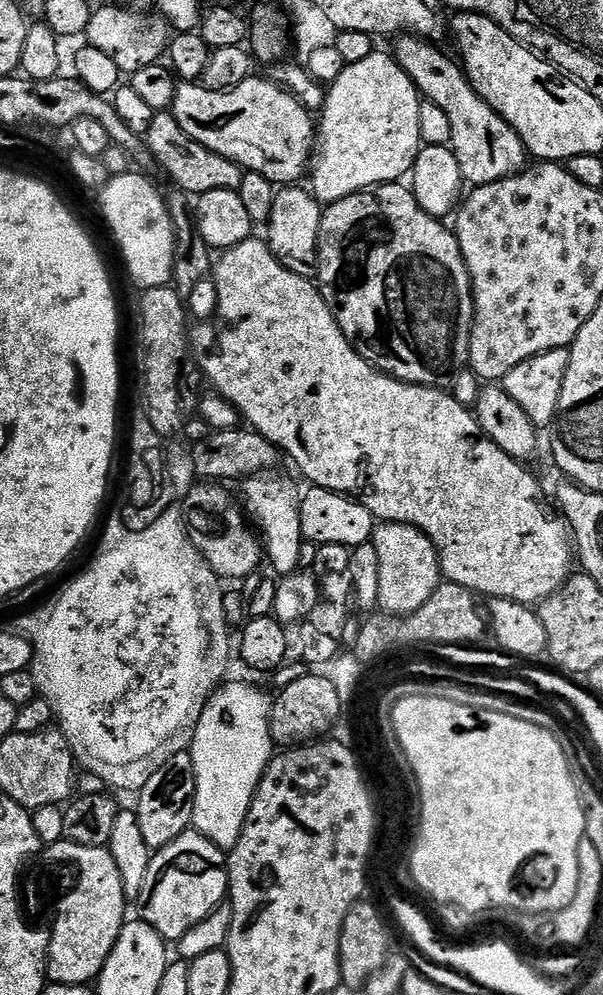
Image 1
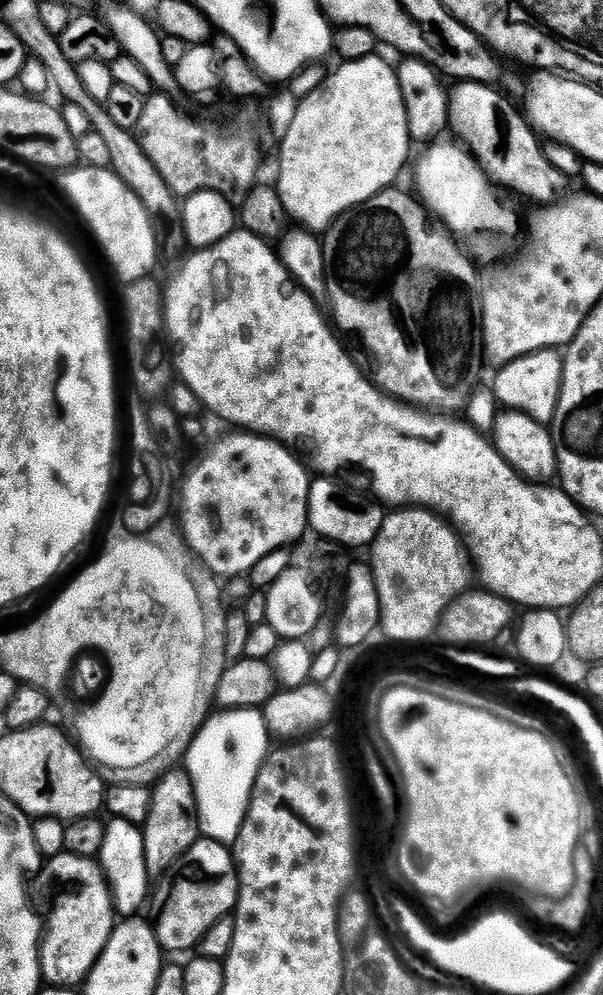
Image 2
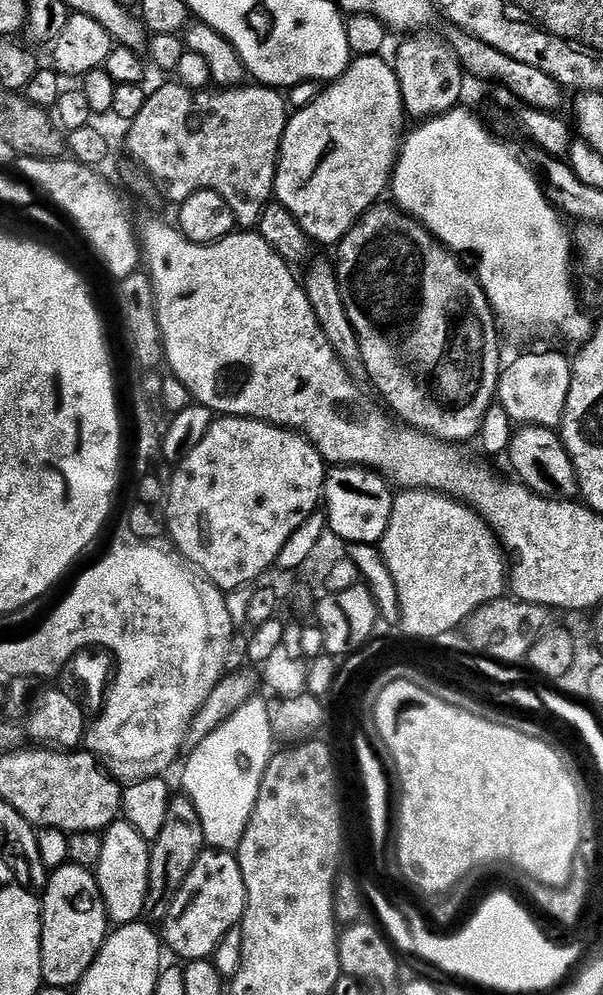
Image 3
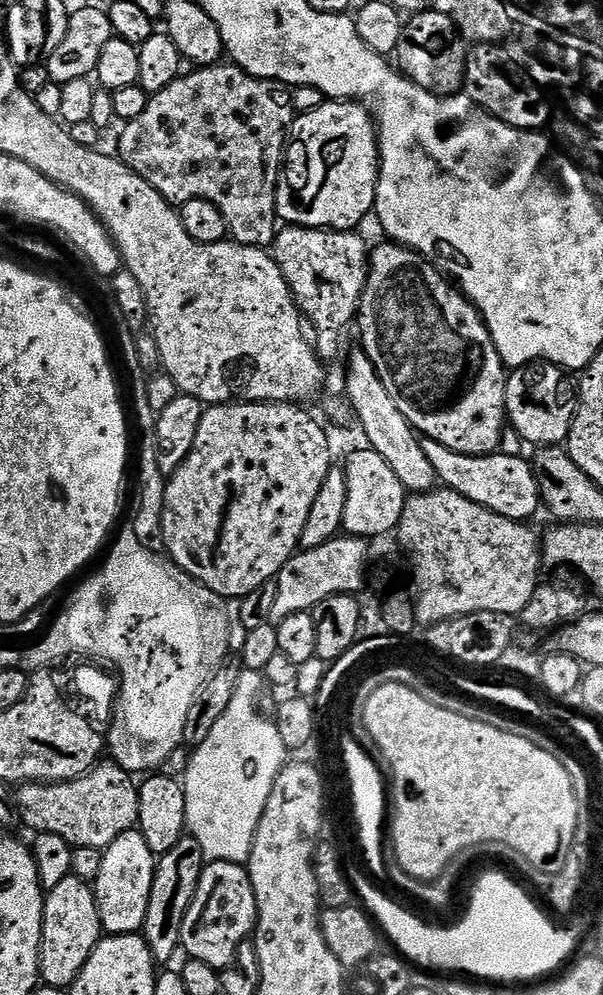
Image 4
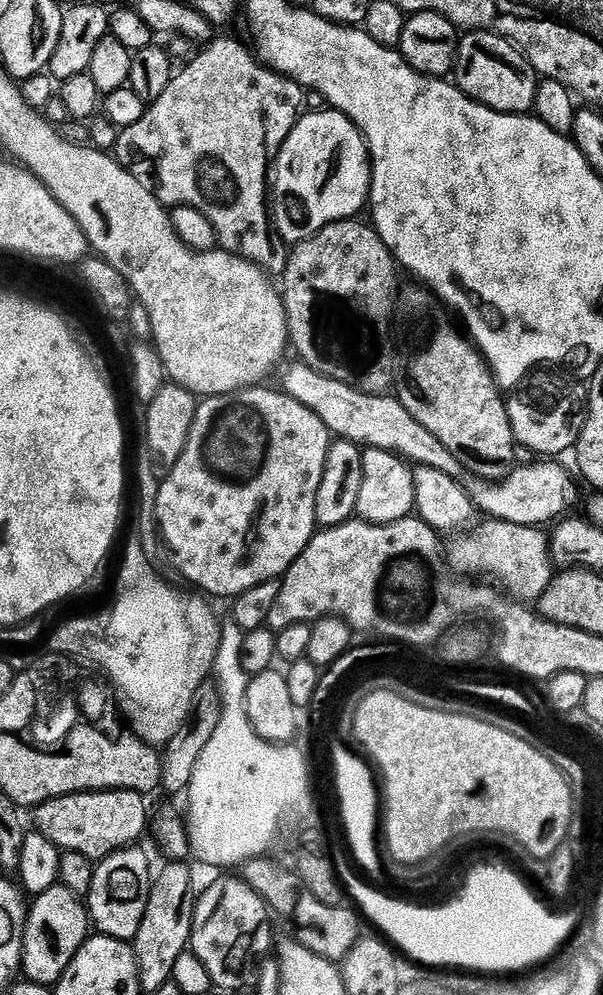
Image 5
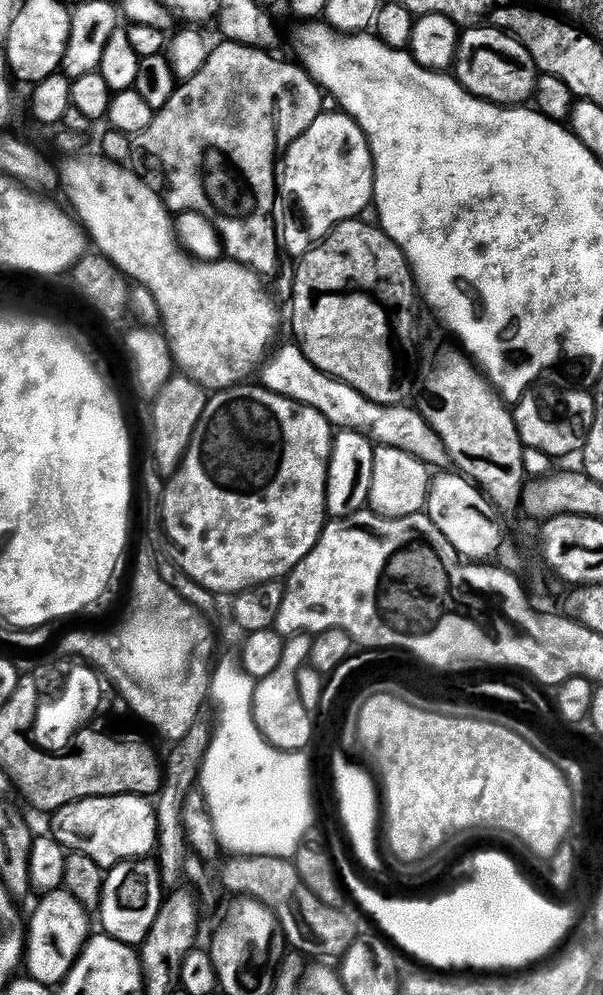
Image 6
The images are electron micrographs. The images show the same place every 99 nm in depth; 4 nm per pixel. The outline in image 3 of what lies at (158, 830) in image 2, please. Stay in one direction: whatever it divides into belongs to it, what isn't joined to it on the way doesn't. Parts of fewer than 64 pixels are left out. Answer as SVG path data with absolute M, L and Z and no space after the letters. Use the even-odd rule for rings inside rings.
M175 795L169 804L167 820L161 830L161 834L152 842L149 860L147 915L163 921L168 913L168 907L172 903L176 892L181 888L186 875L193 869L194 862L205 851L207 840L205 831L202 830L201 818L197 808L193 806L187 795Z

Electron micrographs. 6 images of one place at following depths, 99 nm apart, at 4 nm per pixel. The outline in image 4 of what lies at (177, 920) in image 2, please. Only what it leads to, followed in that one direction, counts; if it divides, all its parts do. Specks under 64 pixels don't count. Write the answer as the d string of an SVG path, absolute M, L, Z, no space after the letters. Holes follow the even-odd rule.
M221 860L205 863L193 900L182 918L179 947L183 955L217 970L231 968L236 963L237 950L247 941L244 939L255 931L256 899L247 867Z

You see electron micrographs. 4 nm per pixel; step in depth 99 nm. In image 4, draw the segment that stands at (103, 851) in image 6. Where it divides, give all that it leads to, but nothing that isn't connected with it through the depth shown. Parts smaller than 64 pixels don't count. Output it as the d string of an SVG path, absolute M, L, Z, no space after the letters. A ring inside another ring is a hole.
M101 762L91 768L84 776L67 780L61 784L22 784L14 792L14 808L24 819L24 824L32 828L33 833L45 832L58 834L58 838L66 838L73 848L90 846L105 850L120 834L125 834L137 827L139 822L139 787L137 781L119 765L113 762Z

